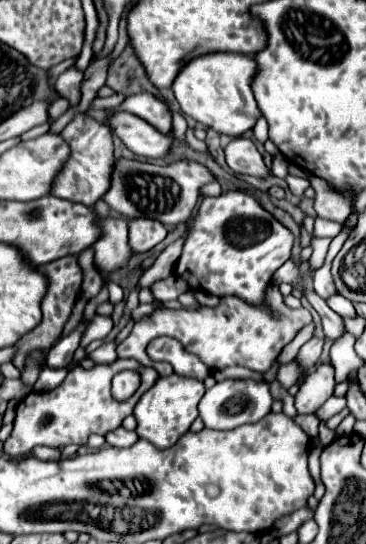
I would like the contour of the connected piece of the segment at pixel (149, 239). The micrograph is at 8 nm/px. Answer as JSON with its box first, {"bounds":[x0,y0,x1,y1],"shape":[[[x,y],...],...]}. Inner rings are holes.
{"bounds":[128,219,166,253],"shape":[[[132,219],[128,221],[128,235],[130,235],[130,247],[136,253],[150,251],[154,245],[158,245],[166,237],[166,227],[162,223],[156,223],[154,219]]]}

